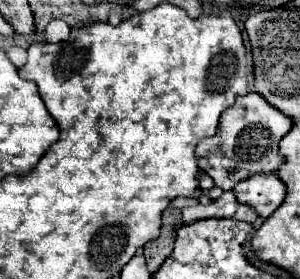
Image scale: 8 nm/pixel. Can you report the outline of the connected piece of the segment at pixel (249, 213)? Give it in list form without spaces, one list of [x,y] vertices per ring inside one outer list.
[[[239,204],[239,208],[237,208],[233,218],[235,220],[245,220],[245,222],[255,222],[257,220],[257,212],[247,204]]]

